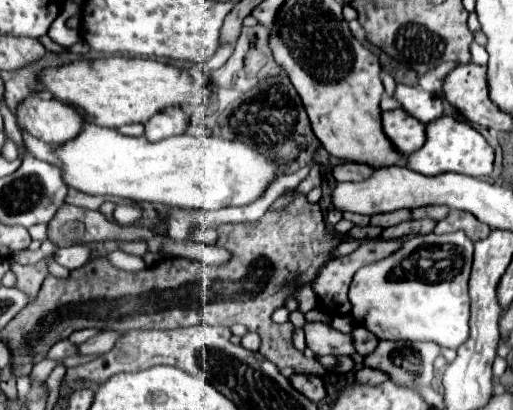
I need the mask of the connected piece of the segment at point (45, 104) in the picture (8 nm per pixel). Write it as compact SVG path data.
M36 93L16 107L16 119L20 129L52 145L74 139L84 123L74 107L56 99L40 99Z

